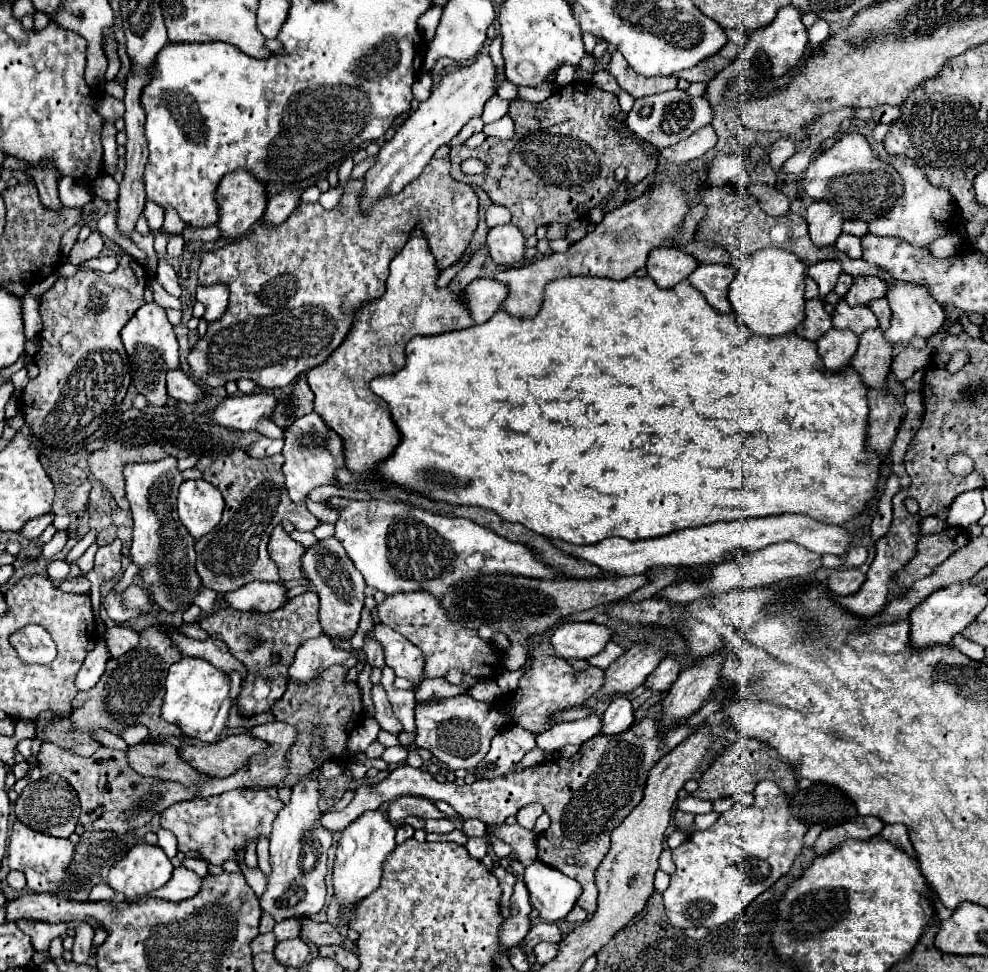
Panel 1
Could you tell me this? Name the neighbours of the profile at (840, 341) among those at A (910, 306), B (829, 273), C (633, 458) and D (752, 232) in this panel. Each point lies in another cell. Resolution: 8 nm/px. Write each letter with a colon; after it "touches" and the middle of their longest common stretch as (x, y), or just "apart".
A: apart
B: apart
C: touches (823, 363)
D: apart

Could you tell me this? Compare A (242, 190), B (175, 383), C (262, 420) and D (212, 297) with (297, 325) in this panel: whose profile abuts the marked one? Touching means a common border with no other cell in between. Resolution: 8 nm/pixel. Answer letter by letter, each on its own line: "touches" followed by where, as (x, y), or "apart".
A: touches (249, 230)
B: touches (195, 381)
C: touches (267, 390)
D: touches (227, 299)

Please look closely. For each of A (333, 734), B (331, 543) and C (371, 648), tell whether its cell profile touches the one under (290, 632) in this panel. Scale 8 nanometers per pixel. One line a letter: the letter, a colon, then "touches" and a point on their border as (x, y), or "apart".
A: touches (280, 696)
B: touches (318, 610)
C: apart

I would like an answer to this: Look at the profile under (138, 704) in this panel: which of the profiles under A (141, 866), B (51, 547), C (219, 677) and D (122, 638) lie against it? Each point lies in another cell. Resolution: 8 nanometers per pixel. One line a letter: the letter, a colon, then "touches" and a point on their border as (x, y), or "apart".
A: apart
B: apart
C: touches (163, 699)
D: touches (127, 651)

